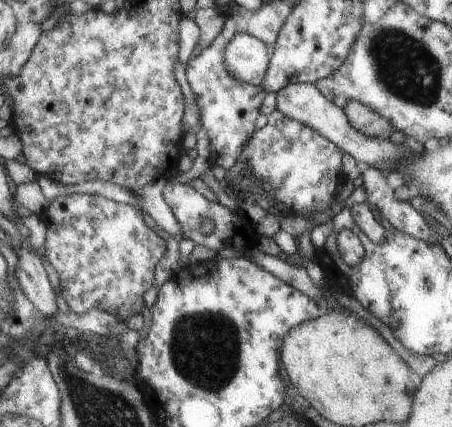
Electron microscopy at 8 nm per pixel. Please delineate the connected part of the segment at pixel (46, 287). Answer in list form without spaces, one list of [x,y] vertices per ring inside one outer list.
[[[24,243],[16,245],[16,252],[19,258],[16,276],[21,288],[44,315],[56,317],[59,311],[54,285],[50,283],[42,261]]]

